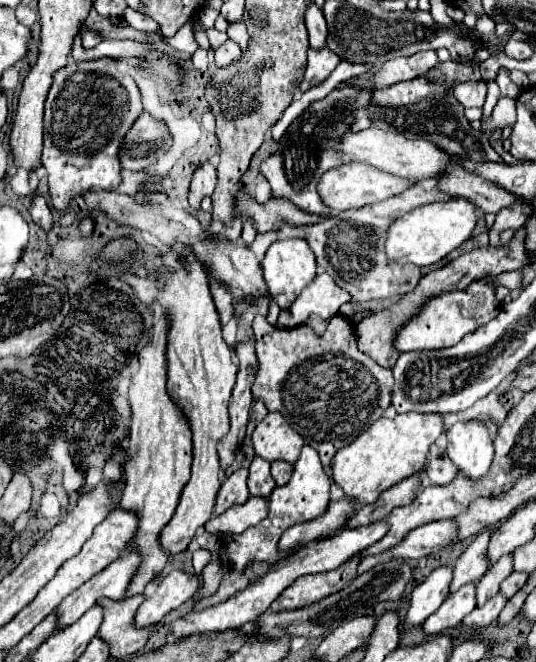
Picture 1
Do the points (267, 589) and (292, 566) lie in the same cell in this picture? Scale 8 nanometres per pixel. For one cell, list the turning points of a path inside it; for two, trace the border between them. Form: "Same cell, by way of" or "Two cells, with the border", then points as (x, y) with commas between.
Same cell, by way of (281, 580)

